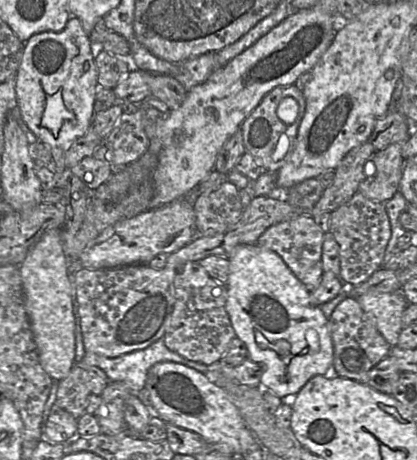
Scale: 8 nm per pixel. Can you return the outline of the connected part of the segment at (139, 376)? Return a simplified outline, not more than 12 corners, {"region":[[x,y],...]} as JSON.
{"region":[[163,338],[115,358],[91,352],[80,362],[102,369],[110,381],[144,391],[149,369],[171,361],[217,383],[217,363],[188,360]]}

